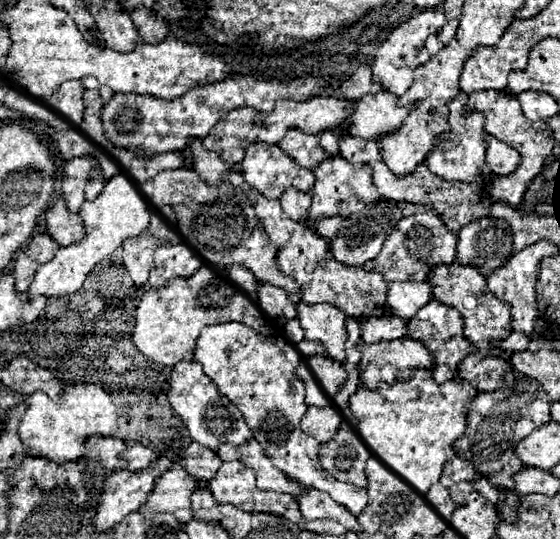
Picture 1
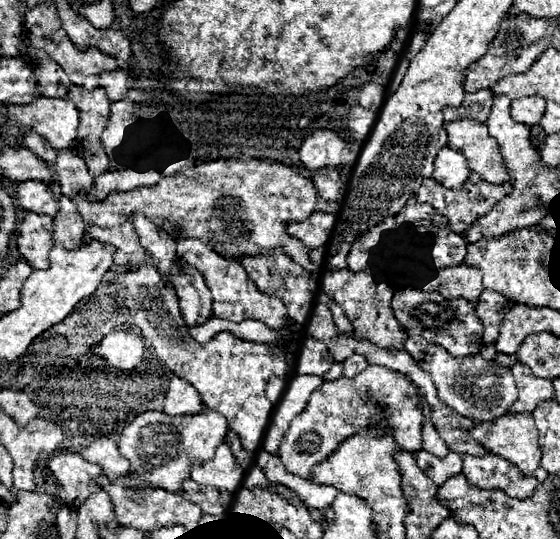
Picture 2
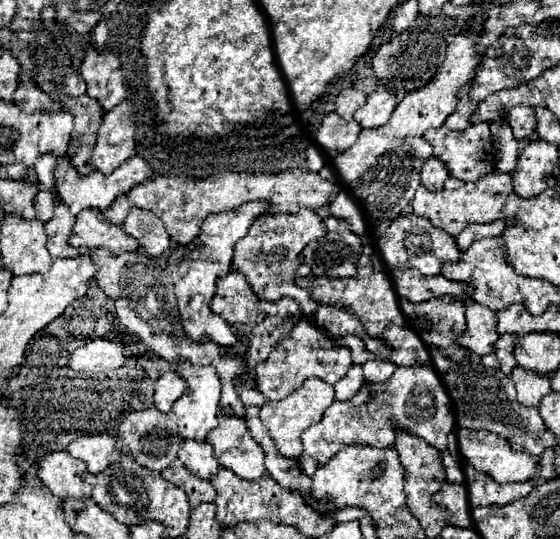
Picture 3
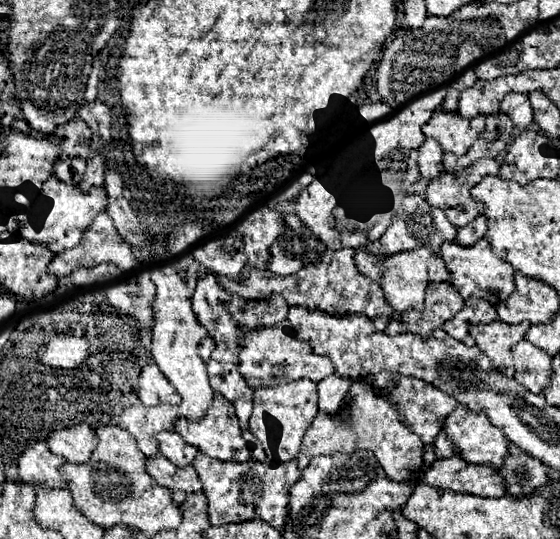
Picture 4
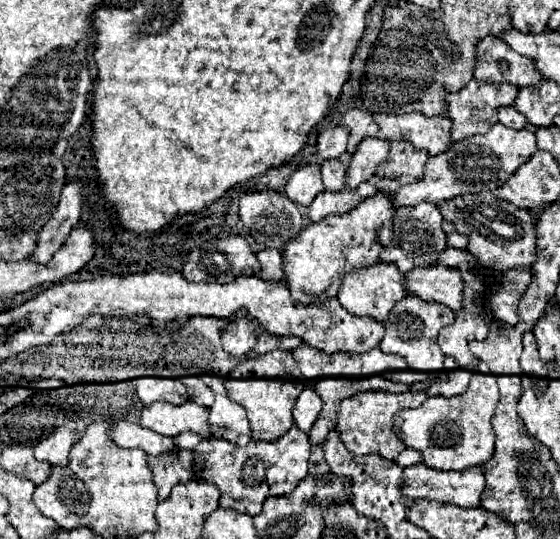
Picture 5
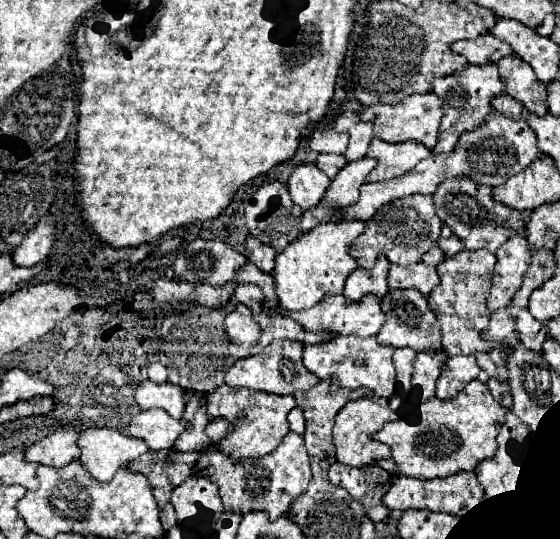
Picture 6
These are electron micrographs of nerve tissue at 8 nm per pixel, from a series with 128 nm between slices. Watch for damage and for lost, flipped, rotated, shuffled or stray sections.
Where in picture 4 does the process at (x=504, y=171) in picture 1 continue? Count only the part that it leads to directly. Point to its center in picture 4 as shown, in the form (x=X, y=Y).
(x=455, y=135)

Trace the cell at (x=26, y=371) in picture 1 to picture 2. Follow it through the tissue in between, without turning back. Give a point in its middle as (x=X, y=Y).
(x=16, y=403)

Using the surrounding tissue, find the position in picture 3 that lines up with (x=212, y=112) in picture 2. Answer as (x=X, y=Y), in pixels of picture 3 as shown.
(x=217, y=105)

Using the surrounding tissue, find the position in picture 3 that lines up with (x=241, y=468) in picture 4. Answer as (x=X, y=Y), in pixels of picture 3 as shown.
(x=246, y=471)

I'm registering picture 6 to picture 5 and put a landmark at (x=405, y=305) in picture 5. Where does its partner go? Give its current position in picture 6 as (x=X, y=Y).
(x=405, y=297)

